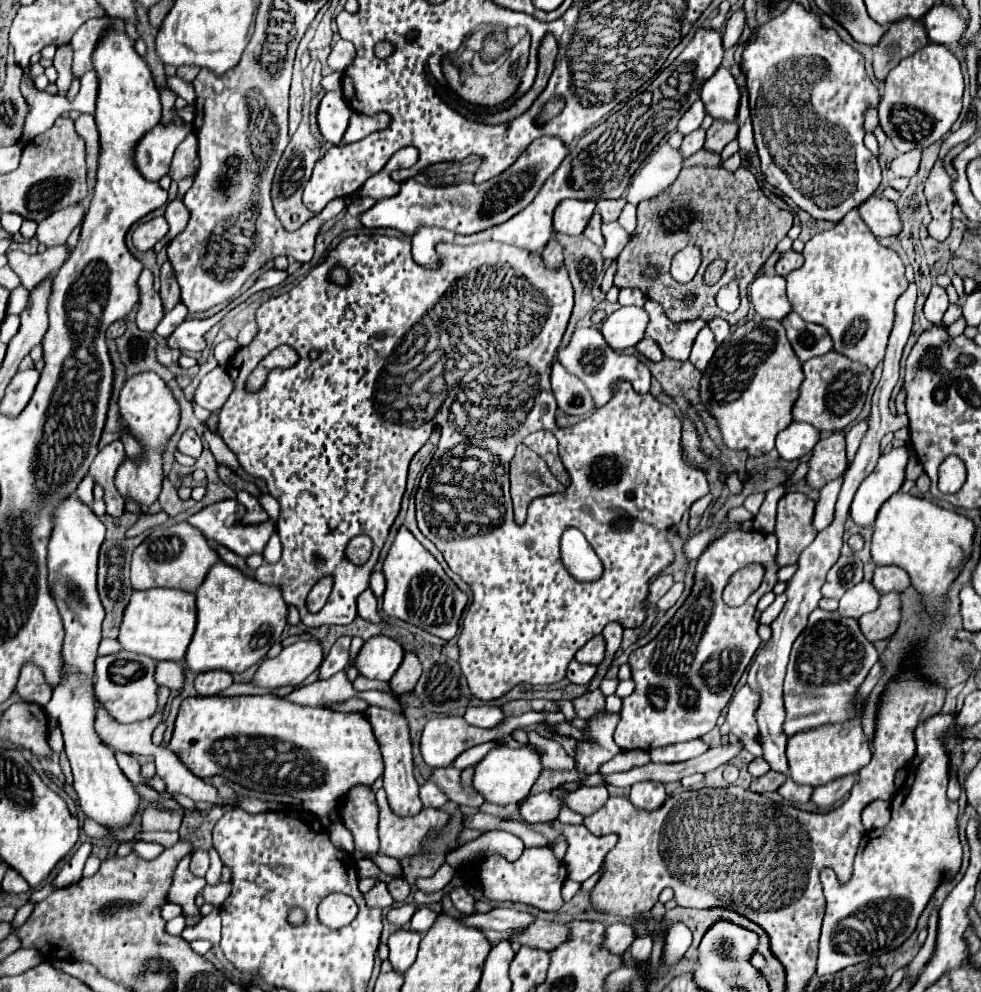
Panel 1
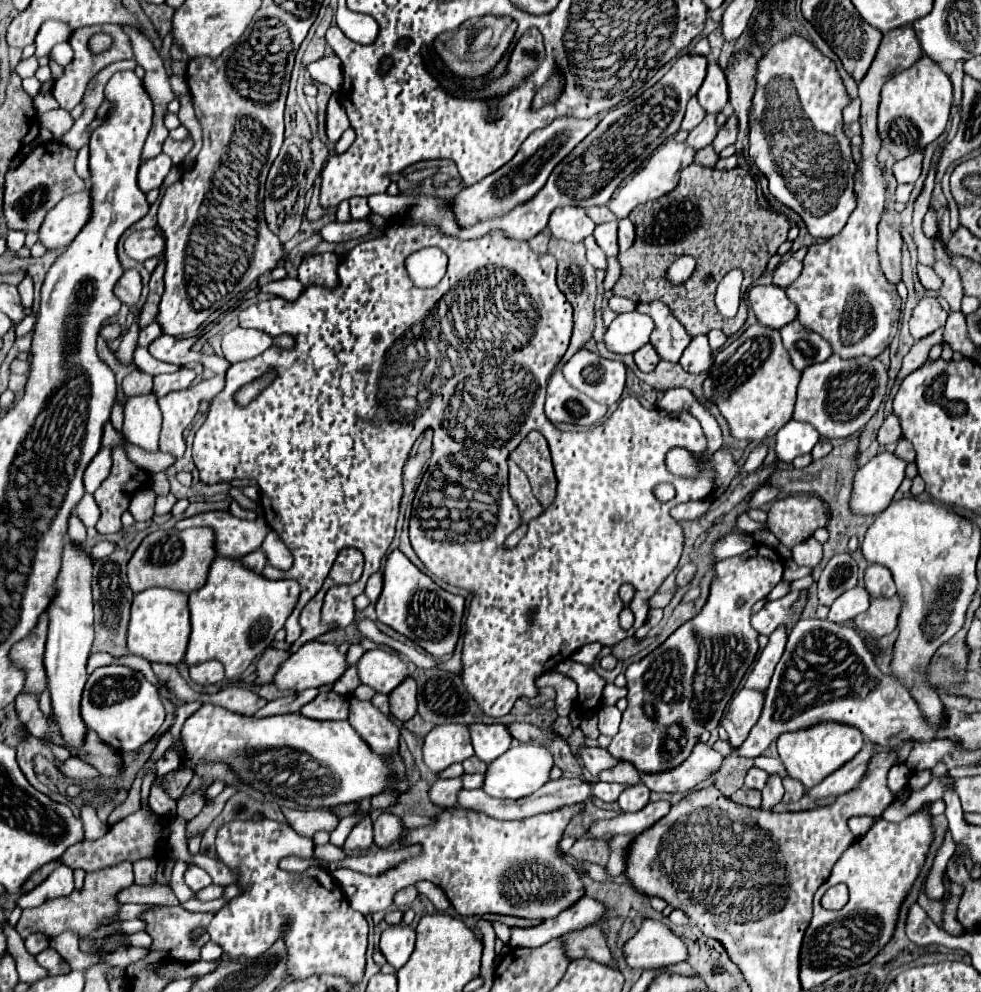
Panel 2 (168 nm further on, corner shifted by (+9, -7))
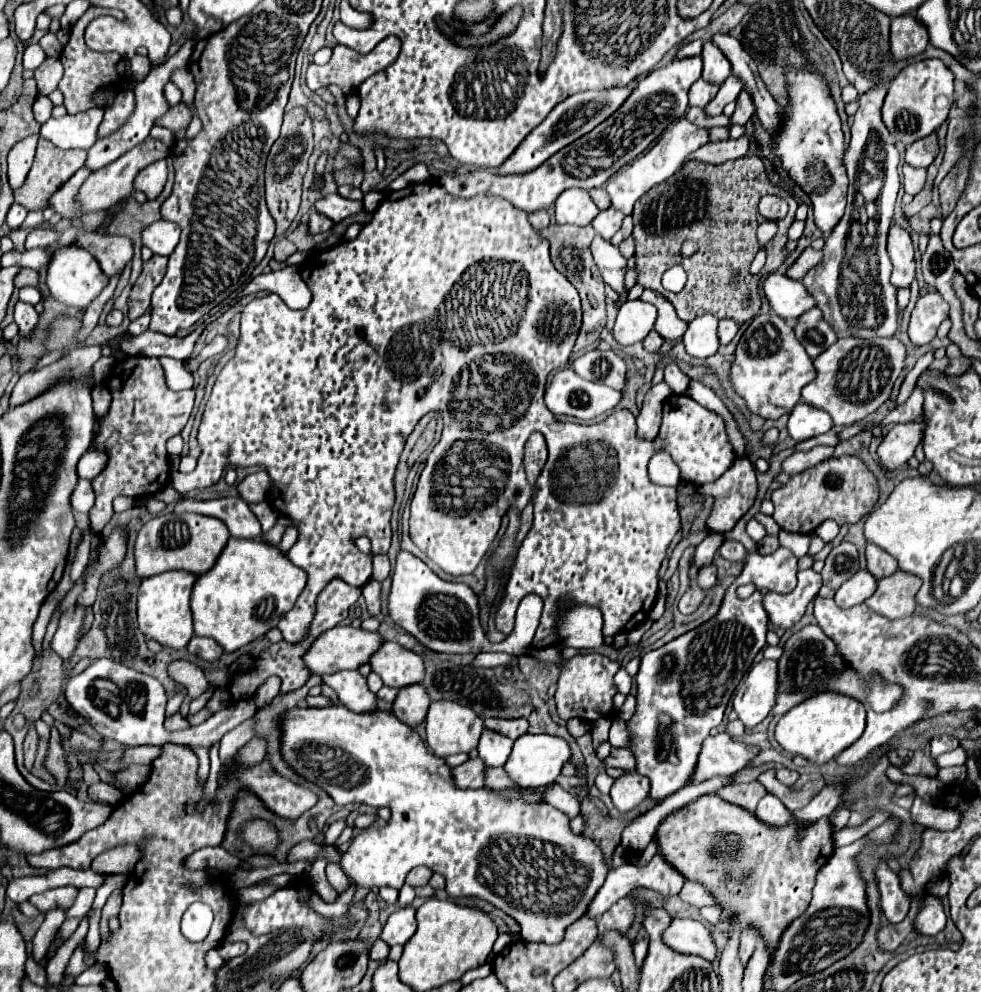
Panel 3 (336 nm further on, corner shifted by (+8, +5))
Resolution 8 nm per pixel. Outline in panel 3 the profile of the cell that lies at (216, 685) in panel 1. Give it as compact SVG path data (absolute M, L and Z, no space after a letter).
M194 636L190 642L188 642L188 652L198 656L200 660L208 662L208 664L214 664L220 660L220 656L224 654L224 650L220 648L220 644L216 644L216 640L212 638L198 638Z

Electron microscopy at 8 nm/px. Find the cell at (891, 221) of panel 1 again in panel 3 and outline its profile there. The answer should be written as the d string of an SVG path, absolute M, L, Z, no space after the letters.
M892 224L890 232L888 232L888 254L892 260L892 284L896 288L902 286L910 286L910 282L914 280L914 248L912 248L912 240L910 234L900 228L898 224Z

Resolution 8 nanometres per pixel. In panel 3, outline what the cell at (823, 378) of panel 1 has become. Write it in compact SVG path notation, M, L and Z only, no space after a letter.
M896 336L880 340L840 338L826 352L812 360L816 378L802 388L802 400L828 412L836 428L852 426L888 400L892 384L904 368L904 356L906 348Z

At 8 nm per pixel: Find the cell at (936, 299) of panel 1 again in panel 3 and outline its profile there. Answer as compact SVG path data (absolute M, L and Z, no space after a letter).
M932 290L918 298L908 326L908 336L912 344L922 346L928 344L934 336L942 320L948 316L948 302L942 298L940 292Z

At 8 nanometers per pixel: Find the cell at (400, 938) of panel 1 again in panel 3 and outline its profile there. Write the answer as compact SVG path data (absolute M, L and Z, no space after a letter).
M412 906L408 908L400 908L396 910L394 914L390 914L388 922L384 924L382 928L382 940L388 944L388 946L404 946L416 932L416 918L414 918L416 910Z

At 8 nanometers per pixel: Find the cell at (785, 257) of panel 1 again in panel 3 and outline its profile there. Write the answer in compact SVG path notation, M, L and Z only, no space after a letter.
M810 246L804 248L804 252L798 256L798 260L786 270L786 276L792 280L800 280L810 268L814 268L820 262L820 256L822 256L820 250L814 250Z

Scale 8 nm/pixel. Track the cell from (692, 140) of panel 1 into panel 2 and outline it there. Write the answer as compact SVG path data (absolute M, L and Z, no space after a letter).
M707 114L707 116L703 118L703 122L689 132L687 144L693 146L695 150L701 150L701 148L705 148L707 144L711 144L711 142L715 140L717 132L719 132L715 120L717 120L717 114Z

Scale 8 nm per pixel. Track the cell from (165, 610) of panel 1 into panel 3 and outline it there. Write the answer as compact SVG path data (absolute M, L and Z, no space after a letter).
M162 572L150 578L144 578L138 588L138 626L140 632L160 642L166 648L182 650L192 638L192 612L190 612L190 592L196 576L190 572Z

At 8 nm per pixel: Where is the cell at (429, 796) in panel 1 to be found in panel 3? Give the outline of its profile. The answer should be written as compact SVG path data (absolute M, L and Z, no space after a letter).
M470 758L452 770L452 782L456 788L482 788L484 786L484 762L480 758Z

